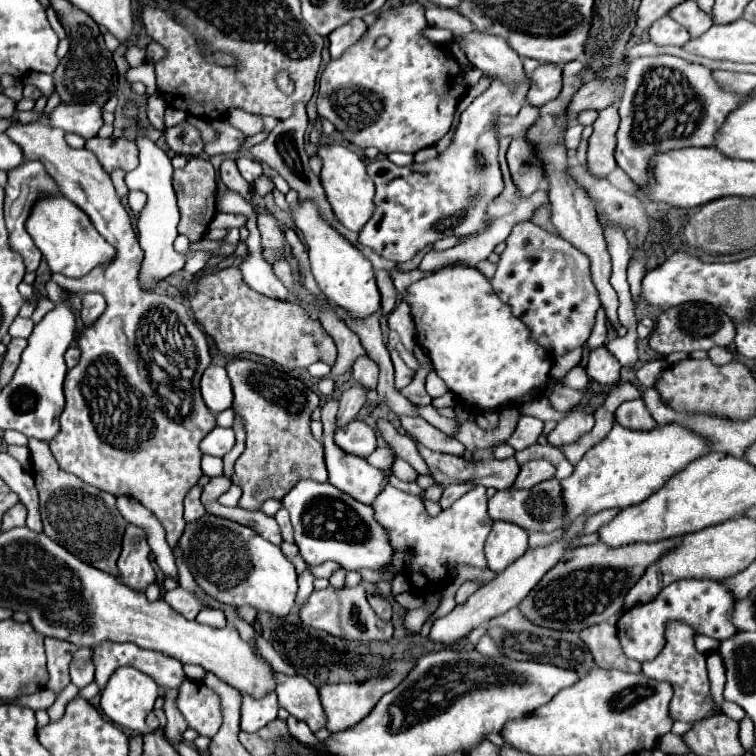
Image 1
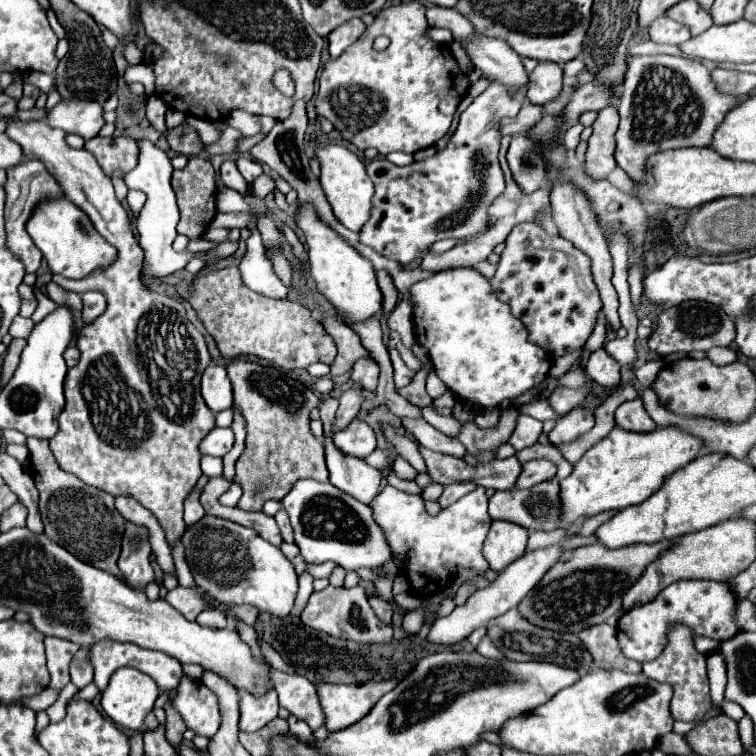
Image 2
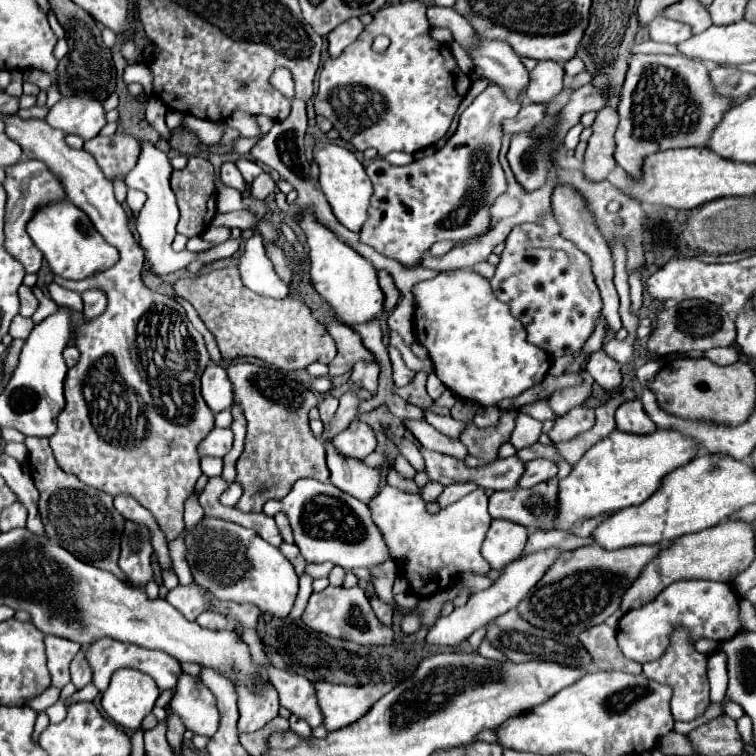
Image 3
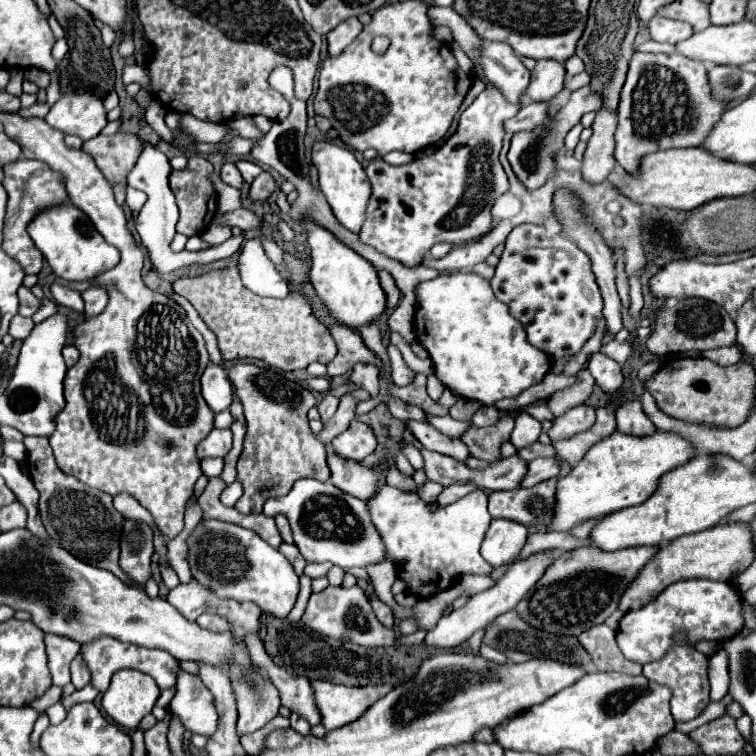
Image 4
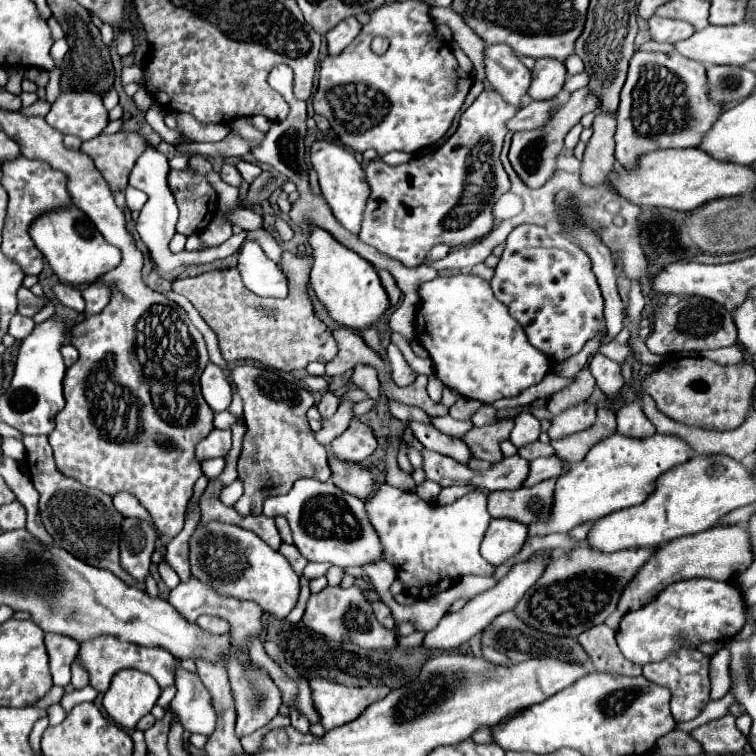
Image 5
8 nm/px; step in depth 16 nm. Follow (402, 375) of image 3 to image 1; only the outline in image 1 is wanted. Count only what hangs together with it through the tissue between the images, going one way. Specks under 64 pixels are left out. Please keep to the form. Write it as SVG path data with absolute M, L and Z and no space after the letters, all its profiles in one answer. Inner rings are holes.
M394 350L394 370L396 370L394 380L396 380L396 388L398 388L398 390L404 388L404 386L408 386L408 384L412 382L414 370L410 370L410 368L404 364L404 360L400 358L400 354L398 354L396 350Z

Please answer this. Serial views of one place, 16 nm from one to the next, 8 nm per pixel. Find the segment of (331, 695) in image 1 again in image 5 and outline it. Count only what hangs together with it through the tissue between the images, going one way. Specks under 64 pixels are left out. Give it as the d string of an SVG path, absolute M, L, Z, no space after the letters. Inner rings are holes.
M312 678L310 690L314 708L320 716L320 724L324 730L332 730L336 726L342 726L346 722L352 722L358 718L368 704L382 700L390 688L378 686L378 688L348 688L324 678Z

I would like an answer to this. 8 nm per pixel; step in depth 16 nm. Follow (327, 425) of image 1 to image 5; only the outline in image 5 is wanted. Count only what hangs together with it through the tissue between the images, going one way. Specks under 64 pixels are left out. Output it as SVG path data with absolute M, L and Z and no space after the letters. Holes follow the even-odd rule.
M324 392L324 394L322 394L322 400L320 400L320 404L318 404L318 410L320 410L322 418L324 418L324 420L330 418L330 416L336 412L338 404L340 404L340 400L338 400L332 392ZM330 458L330 468L332 468L332 480L342 488L344 492L350 492L352 496L358 498L368 498L374 490L374 476L356 464L346 464Z

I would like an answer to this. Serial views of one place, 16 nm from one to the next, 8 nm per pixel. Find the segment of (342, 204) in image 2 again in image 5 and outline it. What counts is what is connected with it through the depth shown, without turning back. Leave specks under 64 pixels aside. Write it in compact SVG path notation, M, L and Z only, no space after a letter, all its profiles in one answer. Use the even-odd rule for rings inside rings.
M316 140L310 148L310 164L318 174L322 194L324 194L328 206L332 208L334 218L348 232L358 234L364 204L366 204L366 198L368 198L368 182L366 182L366 174L364 174L362 166L354 158L354 152L350 152L346 148L340 148L338 144L332 144L332 142L326 142L326 140Z

